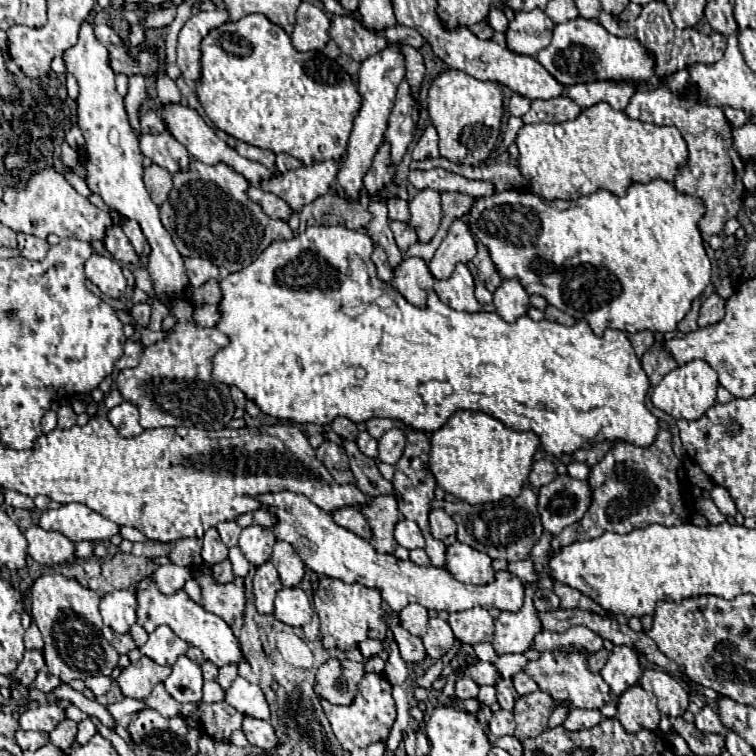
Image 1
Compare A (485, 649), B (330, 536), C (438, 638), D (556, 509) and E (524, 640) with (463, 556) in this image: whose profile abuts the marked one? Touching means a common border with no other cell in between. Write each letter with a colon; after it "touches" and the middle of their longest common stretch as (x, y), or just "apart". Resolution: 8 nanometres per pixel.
A: apart
B: touches (465, 582)
C: apart
D: apart
E: apart

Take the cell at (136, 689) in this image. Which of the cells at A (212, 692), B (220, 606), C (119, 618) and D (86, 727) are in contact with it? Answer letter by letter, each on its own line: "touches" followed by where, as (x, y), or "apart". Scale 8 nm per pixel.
A: apart
B: apart
C: apart
D: apart

